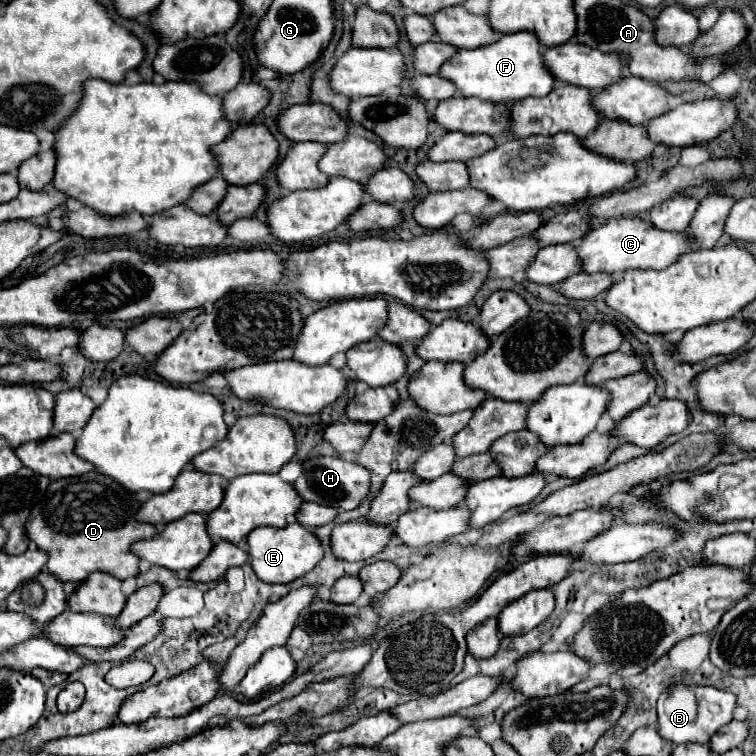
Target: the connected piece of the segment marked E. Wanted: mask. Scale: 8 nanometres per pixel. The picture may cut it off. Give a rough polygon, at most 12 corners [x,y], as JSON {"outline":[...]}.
{"outline":[[299,522],[247,536],[259,580],[289,584],[323,558]]}

